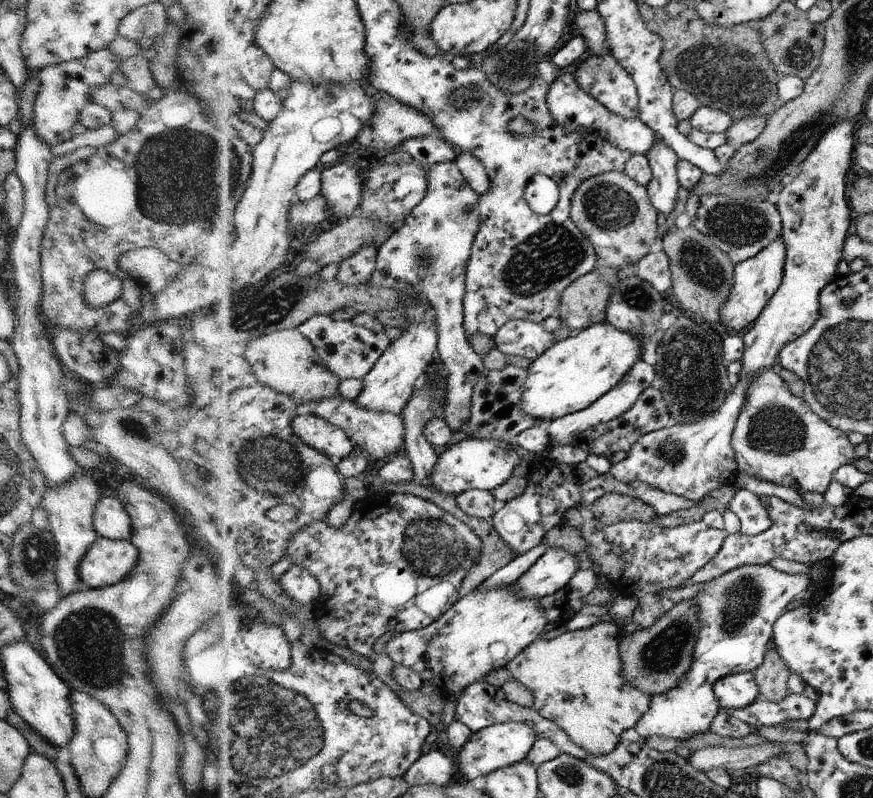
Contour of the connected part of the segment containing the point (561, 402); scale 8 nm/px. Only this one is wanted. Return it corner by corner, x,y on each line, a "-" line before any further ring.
607,321
573,332
526,368
520,410
547,426
560,417
583,411
617,387
642,356
640,336
622,332

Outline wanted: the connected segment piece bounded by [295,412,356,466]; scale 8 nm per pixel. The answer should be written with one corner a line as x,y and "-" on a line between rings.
302,412
295,421
295,430
306,444
336,460
338,466
356,450
355,441
346,430
319,415

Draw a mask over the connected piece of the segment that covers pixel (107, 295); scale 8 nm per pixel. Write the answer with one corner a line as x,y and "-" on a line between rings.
104,270
88,272
82,284
82,300
86,309
100,308
120,297
123,283

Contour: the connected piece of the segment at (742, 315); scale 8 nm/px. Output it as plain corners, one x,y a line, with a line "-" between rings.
782,238
762,248
759,255
752,259
744,260
735,266
734,287
731,296
720,315
720,322
717,326
722,334
745,332
762,315
764,308
775,297
783,282
783,272
786,268
787,246

